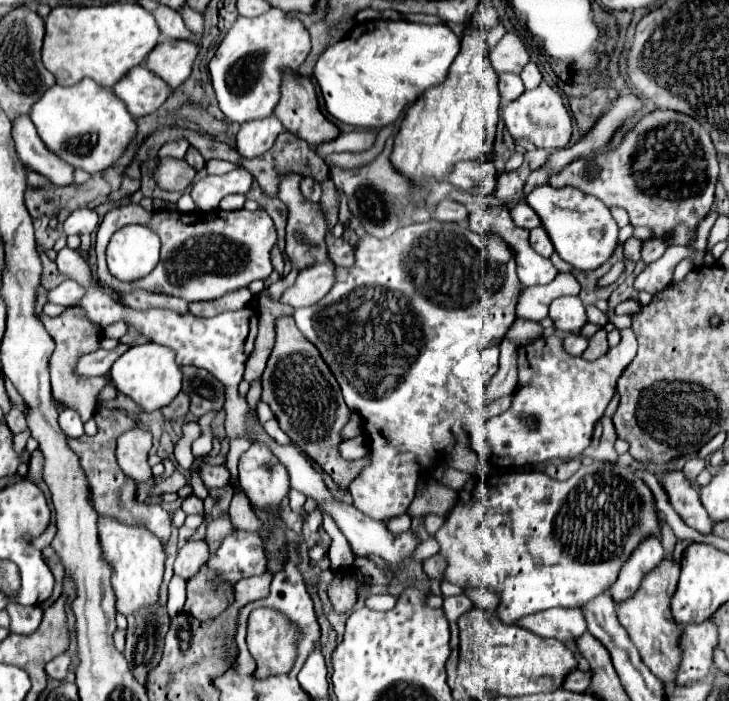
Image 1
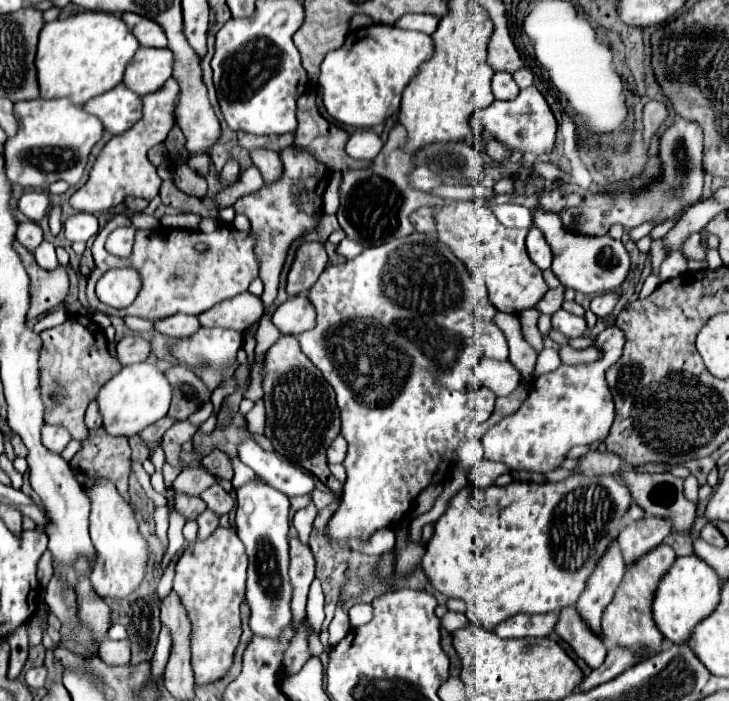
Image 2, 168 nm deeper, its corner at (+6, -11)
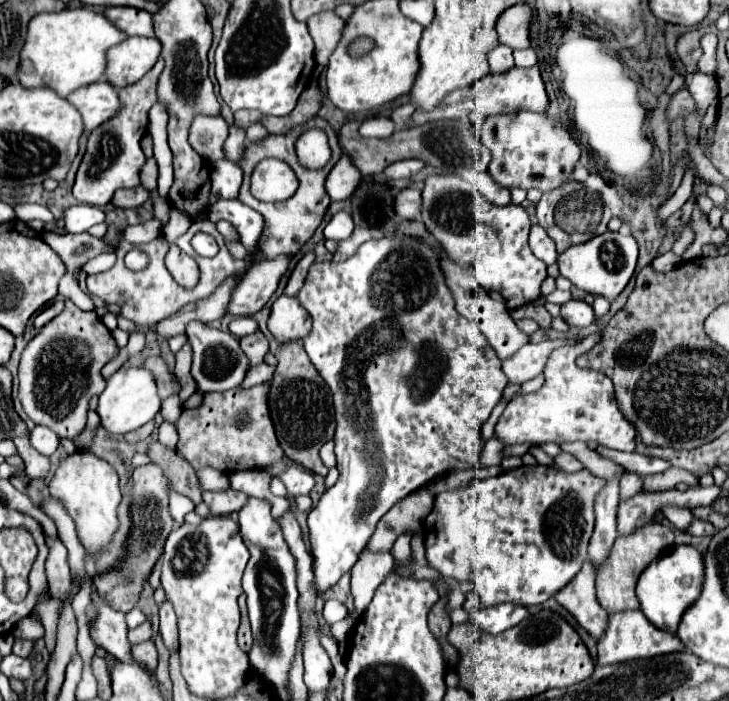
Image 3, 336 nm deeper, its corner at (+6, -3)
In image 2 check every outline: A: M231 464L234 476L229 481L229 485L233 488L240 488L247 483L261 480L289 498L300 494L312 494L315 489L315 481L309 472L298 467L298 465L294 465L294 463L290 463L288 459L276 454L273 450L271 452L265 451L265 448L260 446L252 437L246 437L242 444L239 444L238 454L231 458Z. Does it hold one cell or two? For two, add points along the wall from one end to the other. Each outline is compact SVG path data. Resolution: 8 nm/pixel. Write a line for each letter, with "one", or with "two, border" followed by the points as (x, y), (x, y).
A: two, border (236, 456), (249, 467), (259, 479)

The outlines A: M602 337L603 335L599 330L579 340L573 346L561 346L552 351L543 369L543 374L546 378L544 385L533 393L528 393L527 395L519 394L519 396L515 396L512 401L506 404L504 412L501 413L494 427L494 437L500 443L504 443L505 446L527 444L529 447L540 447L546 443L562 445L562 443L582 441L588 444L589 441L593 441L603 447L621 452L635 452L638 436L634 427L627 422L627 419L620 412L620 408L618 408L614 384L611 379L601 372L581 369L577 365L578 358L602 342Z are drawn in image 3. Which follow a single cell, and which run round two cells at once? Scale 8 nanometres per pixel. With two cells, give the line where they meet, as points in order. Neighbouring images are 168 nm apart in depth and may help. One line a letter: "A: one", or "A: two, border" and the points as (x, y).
A: one

